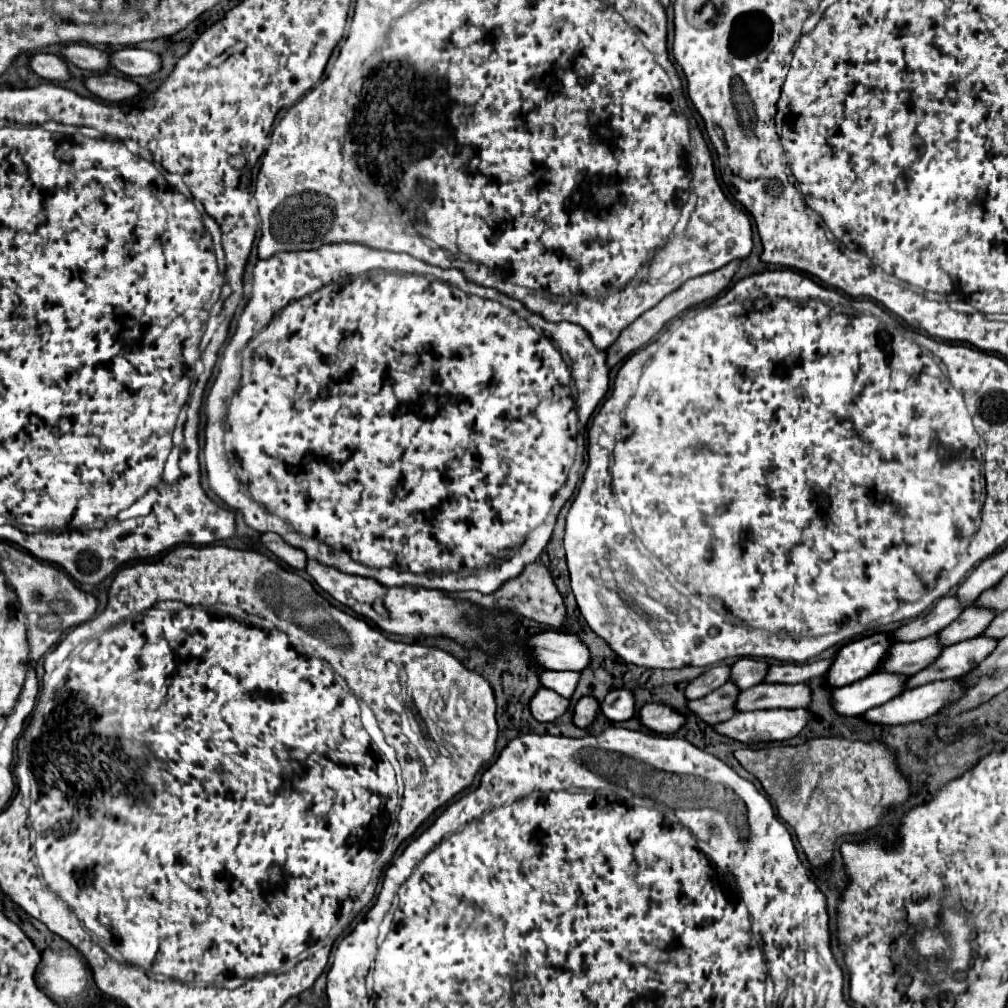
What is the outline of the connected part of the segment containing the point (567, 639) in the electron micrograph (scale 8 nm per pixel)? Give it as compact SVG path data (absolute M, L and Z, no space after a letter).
M547 630L531 636L529 646L533 648L533 658L547 670L583 672L591 664L587 644L583 644L575 634Z

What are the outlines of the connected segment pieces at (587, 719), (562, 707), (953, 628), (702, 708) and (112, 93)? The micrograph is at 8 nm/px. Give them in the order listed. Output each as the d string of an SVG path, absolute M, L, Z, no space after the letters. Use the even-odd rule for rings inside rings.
M585 696L577 702L575 706L575 714L573 714L573 722L579 728L587 728L599 714L599 702L593 696Z
M541 688L541 692L537 692L537 696L533 696L531 700L531 712L537 722L553 722L561 718L567 712L567 708L569 700L557 696L557 692L549 688Z
M971 604L961 614L961 620L957 620L957 624L949 624L949 628L943 628L939 632L939 636L941 636L941 640L945 640L947 646L975 638L987 630L987 626L993 622L995 616L997 616L995 610Z
M727 682L721 688L717 688L715 692L711 692L709 696L689 702L689 708L707 724L721 724L721 722L729 720L731 716L739 714L739 710L737 710L739 692L741 690L735 688L735 684Z
M97 74L87 78L85 86L89 88L89 92L93 92L95 96L109 100L109 102L121 102L133 96L139 96L143 90L139 84L125 80L125 78L117 78L113 74Z

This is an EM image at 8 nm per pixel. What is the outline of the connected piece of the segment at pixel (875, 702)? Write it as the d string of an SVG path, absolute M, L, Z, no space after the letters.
M875 672L865 680L857 680L853 684L835 688L833 692L833 706L839 714L845 716L861 716L871 708L877 708L907 690L909 676L905 674L889 674L889 672Z

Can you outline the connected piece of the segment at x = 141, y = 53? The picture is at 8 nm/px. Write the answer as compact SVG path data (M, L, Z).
M125 48L111 54L111 66L129 76L151 76L161 70L161 58L141 48Z

